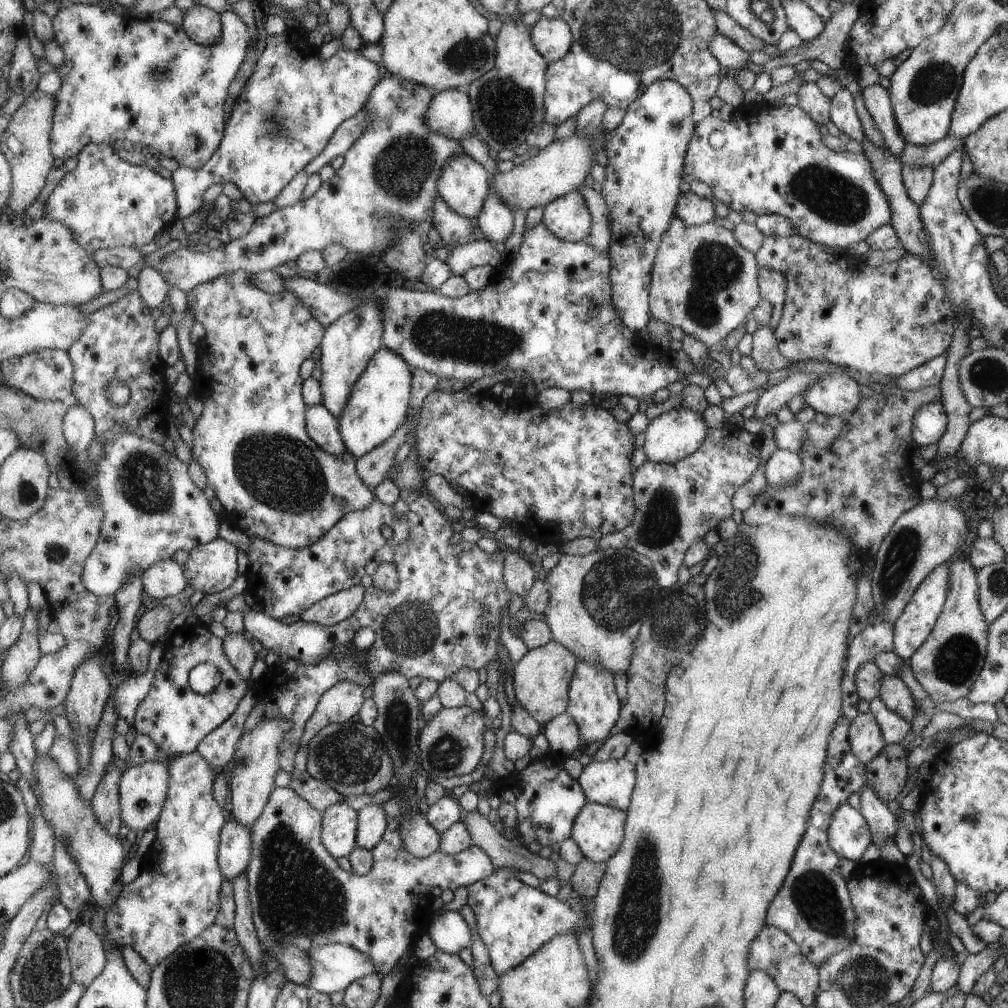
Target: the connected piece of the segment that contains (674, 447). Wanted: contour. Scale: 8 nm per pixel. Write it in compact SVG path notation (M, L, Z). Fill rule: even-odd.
M682 406L663 412L651 419L644 430L645 440L642 447L646 460L650 463L673 465L693 451L697 451L702 446L702 440L706 438L708 430L701 413Z

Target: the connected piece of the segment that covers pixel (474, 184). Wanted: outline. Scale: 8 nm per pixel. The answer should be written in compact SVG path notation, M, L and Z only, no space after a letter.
M466 153L455 155L445 163L444 169L439 177L439 196L443 197L445 202L455 212L475 220L481 214L483 204L485 204L485 200L487 200L489 191L492 188L490 184L491 175L490 172L487 172L485 166L479 164L477 160L474 160Z

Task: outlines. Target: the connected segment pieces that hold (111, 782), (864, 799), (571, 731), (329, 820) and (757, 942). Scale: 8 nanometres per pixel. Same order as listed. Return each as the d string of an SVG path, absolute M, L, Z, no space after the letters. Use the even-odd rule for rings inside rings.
M113 757L91 800L98 819L112 835L118 835L121 826L124 825L120 803L120 782L128 767L127 759Z
M867 784L862 786L859 796L859 812L866 817L866 823L870 825L871 840L880 847L887 839L892 839L898 831L896 818L885 803L875 796L874 789Z
M568 711L544 725L543 733L549 740L551 751L570 757L579 746L579 733L575 719Z
M337 803L331 805L324 813L324 825L322 826L322 839L327 850L335 858L348 857L357 846L359 828L359 810L355 811L347 804Z
M764 924L762 930L750 944L750 952L747 960L749 972L763 971L770 976L775 986L781 991L787 991L794 994L801 1004L811 1006L818 994L818 967L815 966L801 952L798 944L782 929Z

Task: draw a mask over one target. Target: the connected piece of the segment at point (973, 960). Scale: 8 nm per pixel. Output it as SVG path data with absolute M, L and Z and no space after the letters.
M1000 946L1000 952L991 952L989 948L985 948L977 953L968 954L963 962L959 965L960 969L958 972L958 977L956 980L956 985L958 992L962 992L964 995L971 992L974 982L977 980L978 976L981 976L991 964L996 960L996 958L1004 954L1004 946Z

